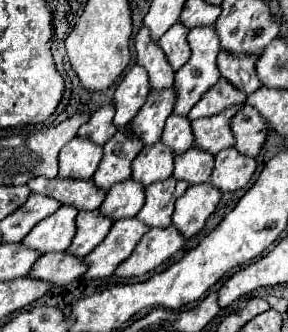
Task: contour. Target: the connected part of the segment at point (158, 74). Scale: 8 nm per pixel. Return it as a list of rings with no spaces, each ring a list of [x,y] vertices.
[[[145,28],[139,30],[135,36],[135,50],[137,50],[137,64],[143,66],[149,74],[149,88],[151,90],[167,90],[173,86],[175,72],[169,68],[165,54],[157,42],[149,40],[149,32]]]

